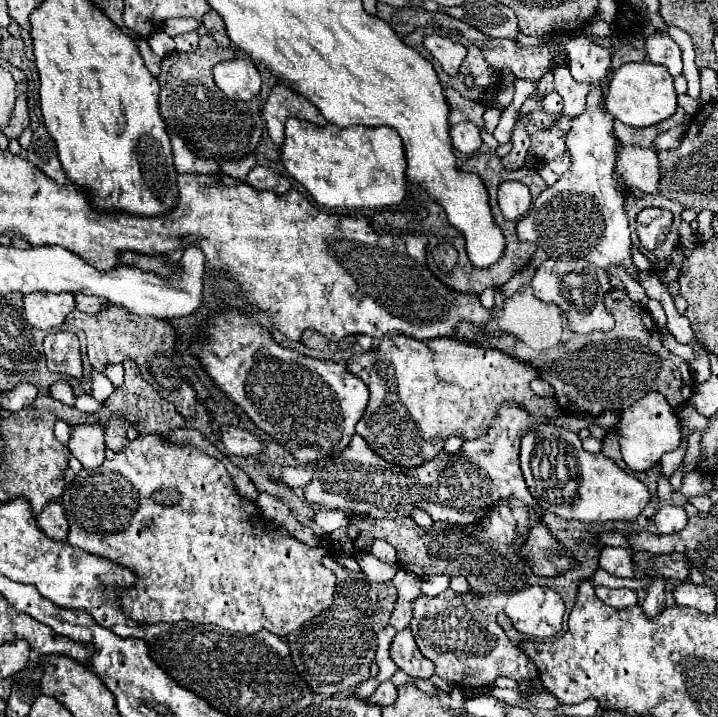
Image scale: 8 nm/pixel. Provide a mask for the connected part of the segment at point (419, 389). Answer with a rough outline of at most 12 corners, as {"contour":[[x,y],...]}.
{"contour":[[392,334],[346,366],[356,432],[400,466],[484,436],[504,402],[562,414],[538,368]]}

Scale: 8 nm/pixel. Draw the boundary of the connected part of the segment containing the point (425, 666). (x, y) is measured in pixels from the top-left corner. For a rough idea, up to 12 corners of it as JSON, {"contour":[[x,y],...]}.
{"contour":[[412,632],[396,634],[390,658],[408,676],[430,678],[432,662],[422,656]]}

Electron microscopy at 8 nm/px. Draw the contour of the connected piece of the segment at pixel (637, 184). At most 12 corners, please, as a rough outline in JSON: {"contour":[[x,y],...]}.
{"contour":[[624,146],[618,172],[628,188],[660,194],[660,160]]}

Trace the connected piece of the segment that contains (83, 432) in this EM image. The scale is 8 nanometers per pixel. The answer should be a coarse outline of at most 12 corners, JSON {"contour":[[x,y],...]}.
{"contour":[[72,426],[68,450],[84,468],[104,462],[104,428]]}

